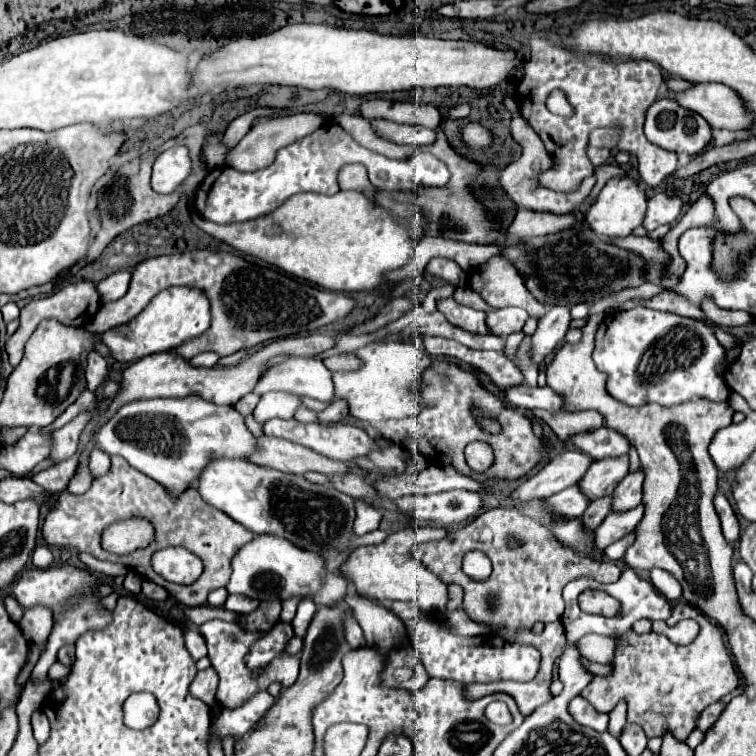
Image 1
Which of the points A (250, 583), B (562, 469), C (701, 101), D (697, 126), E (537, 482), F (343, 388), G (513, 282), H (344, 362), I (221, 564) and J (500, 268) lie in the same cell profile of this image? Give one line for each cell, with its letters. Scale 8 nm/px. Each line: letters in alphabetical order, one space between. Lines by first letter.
A
B E
C
D
F
G J
H
I

